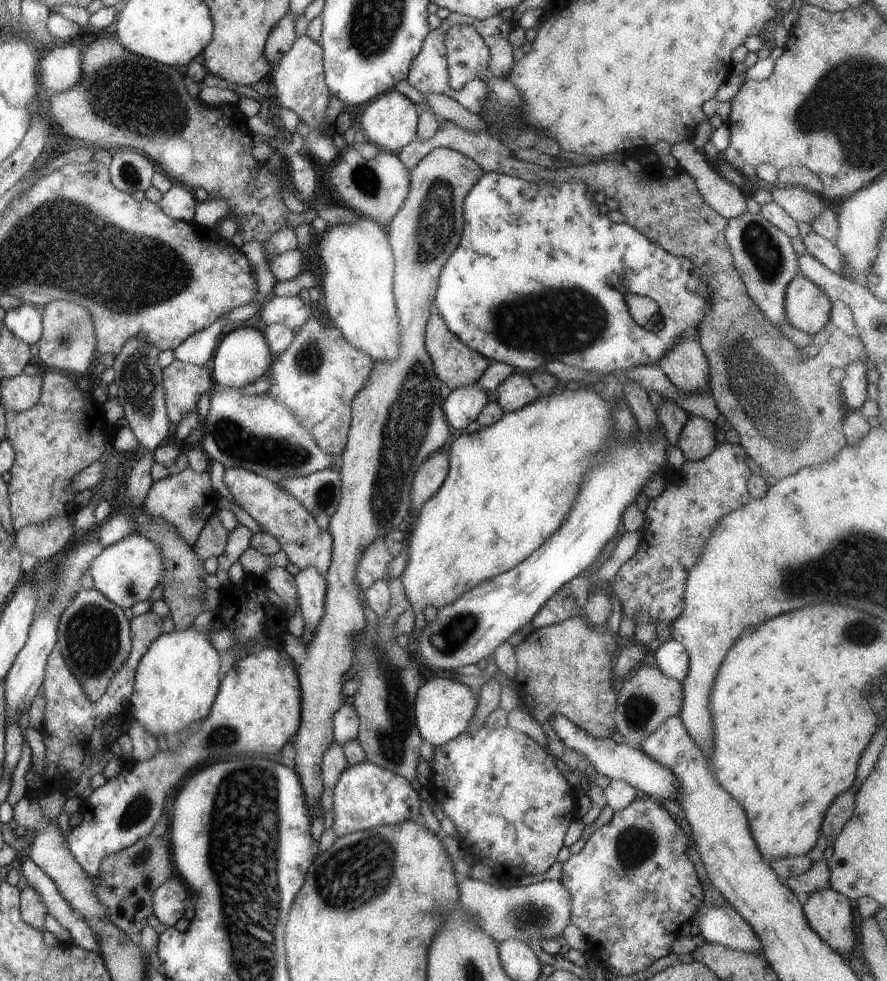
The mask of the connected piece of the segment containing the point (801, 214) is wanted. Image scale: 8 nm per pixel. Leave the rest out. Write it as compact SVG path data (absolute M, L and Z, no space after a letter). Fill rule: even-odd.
M785 187L772 192L776 201L797 223L811 223L826 207L821 195L813 193L804 187Z

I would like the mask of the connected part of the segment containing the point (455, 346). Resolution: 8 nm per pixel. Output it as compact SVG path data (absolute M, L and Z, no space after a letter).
M433 312L425 328L425 347L432 359L437 377L451 390L474 385L490 362L484 355L466 346L453 332L447 329L440 314Z

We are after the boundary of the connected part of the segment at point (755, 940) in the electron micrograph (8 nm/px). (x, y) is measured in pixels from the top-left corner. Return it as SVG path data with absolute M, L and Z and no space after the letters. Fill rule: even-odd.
M702 902L689 922L698 925L700 934L708 943L718 943L729 949L755 955L760 952L763 954L758 935L730 904L710 908Z

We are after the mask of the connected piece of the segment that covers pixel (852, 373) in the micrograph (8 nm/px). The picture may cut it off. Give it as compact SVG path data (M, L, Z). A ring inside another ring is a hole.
M860 360L851 362L844 367L846 376L841 381L840 387L845 406L849 412L859 409L864 404L866 398L868 398L866 392L866 388L868 388L866 381L868 368Z

